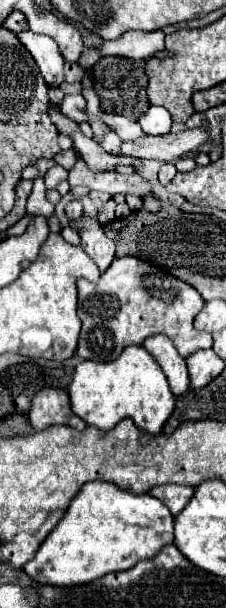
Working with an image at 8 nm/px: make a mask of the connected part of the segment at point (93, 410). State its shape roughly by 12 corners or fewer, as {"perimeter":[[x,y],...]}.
{"perimeter":[[142,345],[82,361],[68,395],[102,431],[130,417],[158,435],[174,409]]}

